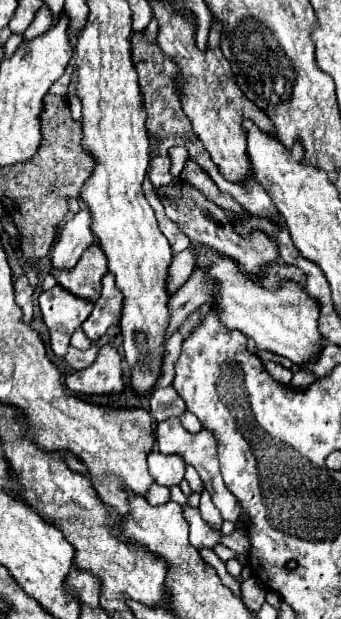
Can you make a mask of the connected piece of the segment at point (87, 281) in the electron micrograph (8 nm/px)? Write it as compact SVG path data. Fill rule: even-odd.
M97 244L89 246L73 268L69 270L51 268L51 274L55 276L57 284L61 284L71 294L91 302L95 302L101 296L101 278L105 272L107 272L105 252Z

